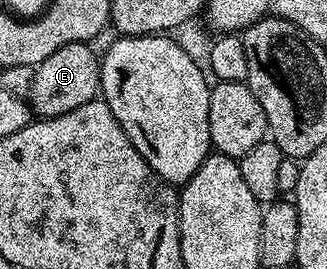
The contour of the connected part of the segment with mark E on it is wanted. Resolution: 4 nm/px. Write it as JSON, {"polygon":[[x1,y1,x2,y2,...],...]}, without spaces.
{"polygon":[[87,42,62,44,49,58,45,58,40,64,34,65,35,77,31,83,29,103,32,113,36,117,60,116,69,114,69,110,77,110,77,106,85,106,85,102,96,99,100,95,99,65,100,57,95,56]]}

